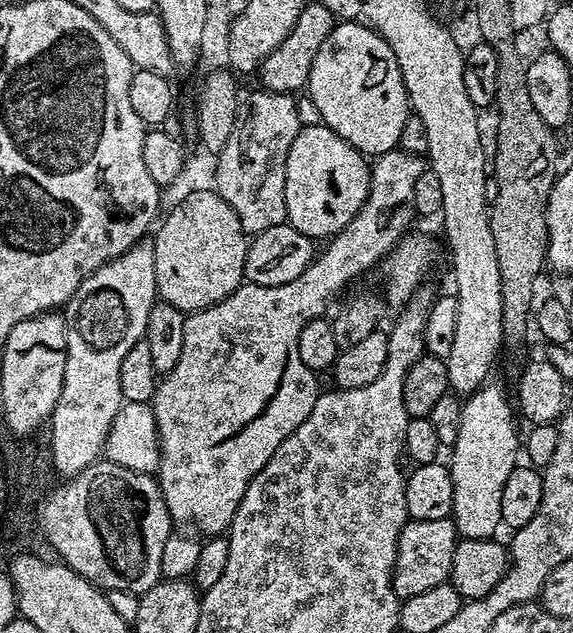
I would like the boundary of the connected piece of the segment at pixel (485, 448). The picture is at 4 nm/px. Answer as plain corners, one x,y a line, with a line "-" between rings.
494,381
487,382
463,402
460,433
448,458
452,473
452,518
463,539
493,539
499,534
498,527
503,526
500,497
508,473
520,463
520,431
518,435
514,415
516,419
511,396
509,399

